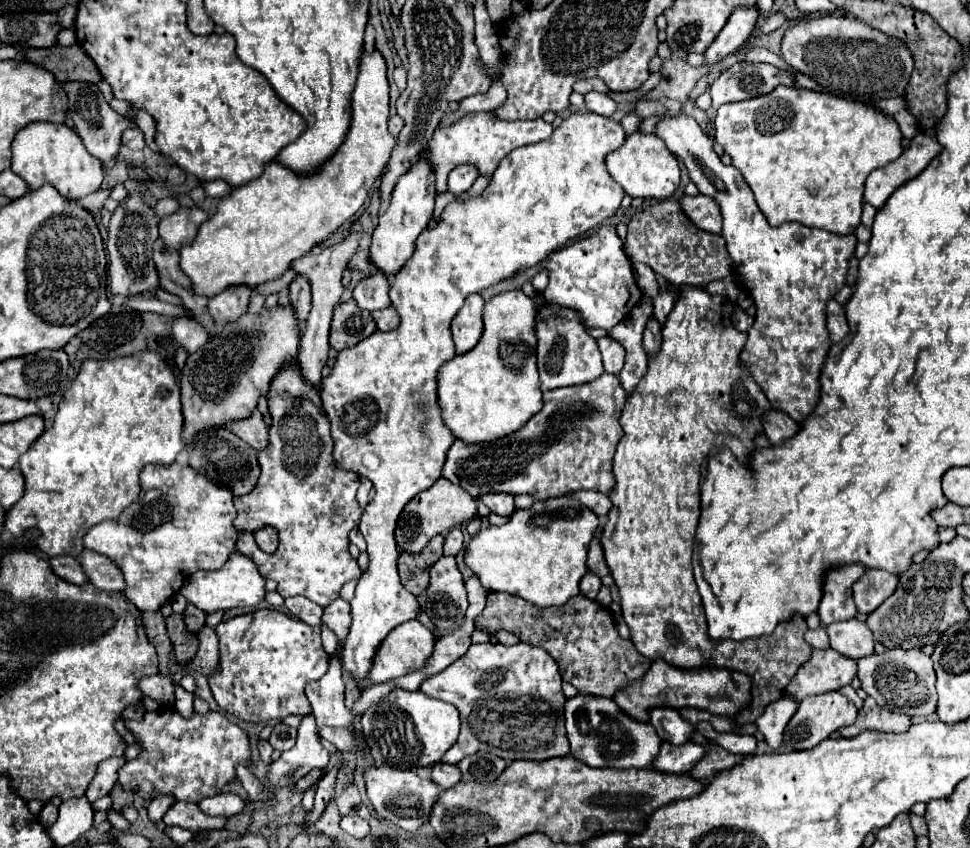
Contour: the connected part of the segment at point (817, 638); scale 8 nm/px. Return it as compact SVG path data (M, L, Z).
M823 627L819 629L809 629L805 633L805 641L813 647L813 649L827 649L829 647L829 637L827 637L827 631Z

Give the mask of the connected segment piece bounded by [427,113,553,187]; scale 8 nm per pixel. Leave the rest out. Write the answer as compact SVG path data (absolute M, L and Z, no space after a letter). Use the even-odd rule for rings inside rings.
M469 113L461 121L457 121L451 127L437 129L427 155L433 161L435 173L437 173L437 187L445 187L445 179L451 169L463 163L471 163L479 169L479 175L485 175L487 179L493 177L499 161L509 155L513 149L529 143L543 141L551 137L553 127L545 123L543 119L533 119L533 121L497 121L491 113Z

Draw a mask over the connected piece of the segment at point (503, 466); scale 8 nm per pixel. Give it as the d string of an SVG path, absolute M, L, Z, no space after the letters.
M603 373L597 381L591 381L587 385L547 391L543 393L543 409L535 417L531 417L531 421L527 421L523 429L507 437L499 437L499 441L489 441L487 445L467 445L465 441L455 441L447 453L443 477L463 487L475 499L487 493L507 493L507 495L527 493L533 499L545 501L581 489L593 489L607 495L615 487L613 455L623 435L619 425L623 405L625 405L625 391L619 385L619 377L609 373Z

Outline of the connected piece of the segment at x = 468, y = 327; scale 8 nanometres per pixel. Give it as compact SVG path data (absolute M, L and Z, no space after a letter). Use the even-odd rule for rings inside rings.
M473 293L471 297L467 297L461 311L451 321L451 335L459 355L471 351L481 337L481 331L483 331L481 309L483 309L483 299L481 295Z

